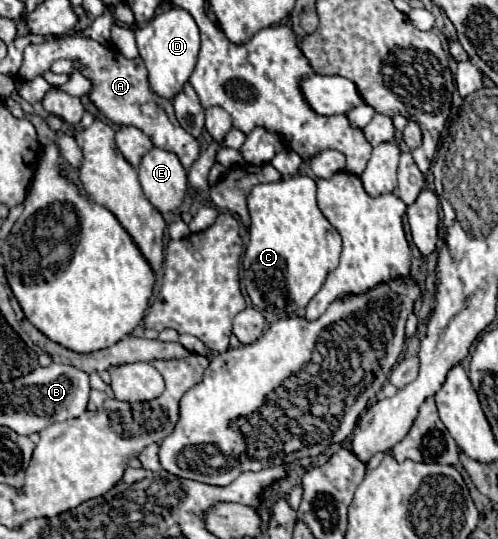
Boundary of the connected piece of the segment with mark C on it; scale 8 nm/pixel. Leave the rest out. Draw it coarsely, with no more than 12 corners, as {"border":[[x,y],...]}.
{"border":[[316,182],[248,194],[244,288],[298,314],[338,266],[342,240]]}

